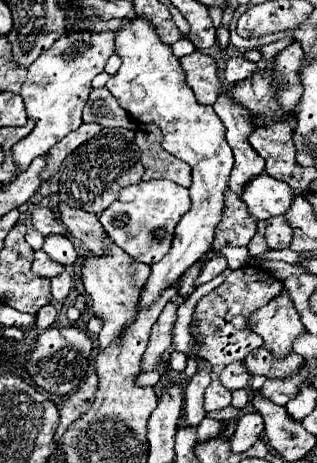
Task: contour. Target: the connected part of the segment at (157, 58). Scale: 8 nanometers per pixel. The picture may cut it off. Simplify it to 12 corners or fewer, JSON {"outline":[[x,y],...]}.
{"outline":[[153,22],[115,36],[107,82],[193,168],[191,210],[151,266],[149,306],[211,246],[233,152]]}

